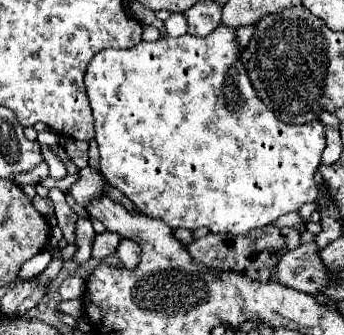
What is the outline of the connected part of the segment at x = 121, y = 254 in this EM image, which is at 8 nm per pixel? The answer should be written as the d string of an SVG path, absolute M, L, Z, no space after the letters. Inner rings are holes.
M121 239L119 247L117 247L117 257L121 259L123 267L135 269L139 265L139 259L141 259L141 247L129 239Z

